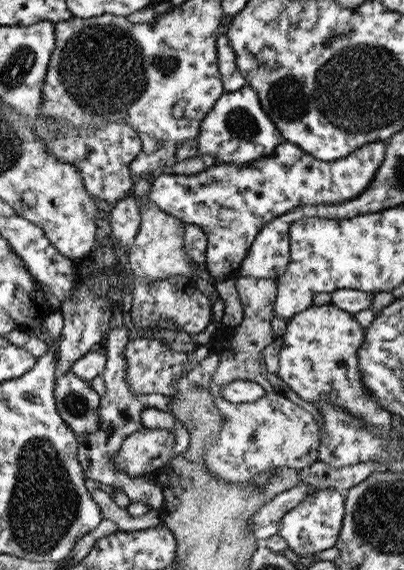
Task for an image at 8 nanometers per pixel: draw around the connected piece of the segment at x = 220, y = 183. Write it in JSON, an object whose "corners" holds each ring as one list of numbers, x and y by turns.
{"corners":[[286,140,276,145,270,156,260,157,251,163,239,165,226,163,208,165,202,172,193,175,177,175,159,173,152,179,151,194,146,200,157,204,164,212,179,217,185,224,195,224,207,236,206,266,212,278,240,277,240,267,243,266,244,256,248,256,255,236,262,230,264,224,273,218,290,212,293,208,306,205,340,204,355,199,368,188,372,177,385,159,386,142,378,141,357,148,344,158,324,162,304,152,296,144]]}

